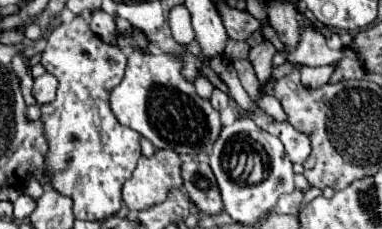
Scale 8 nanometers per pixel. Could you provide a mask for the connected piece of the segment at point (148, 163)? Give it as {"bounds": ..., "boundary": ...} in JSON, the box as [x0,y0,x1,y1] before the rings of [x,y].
{"bounds":[123,149,181,211],"boundary":[[[161,149],[153,157],[141,157],[133,171],[133,177],[123,185],[123,201],[131,211],[143,211],[155,203],[163,203],[171,189],[181,189],[181,157],[175,151]]]}

